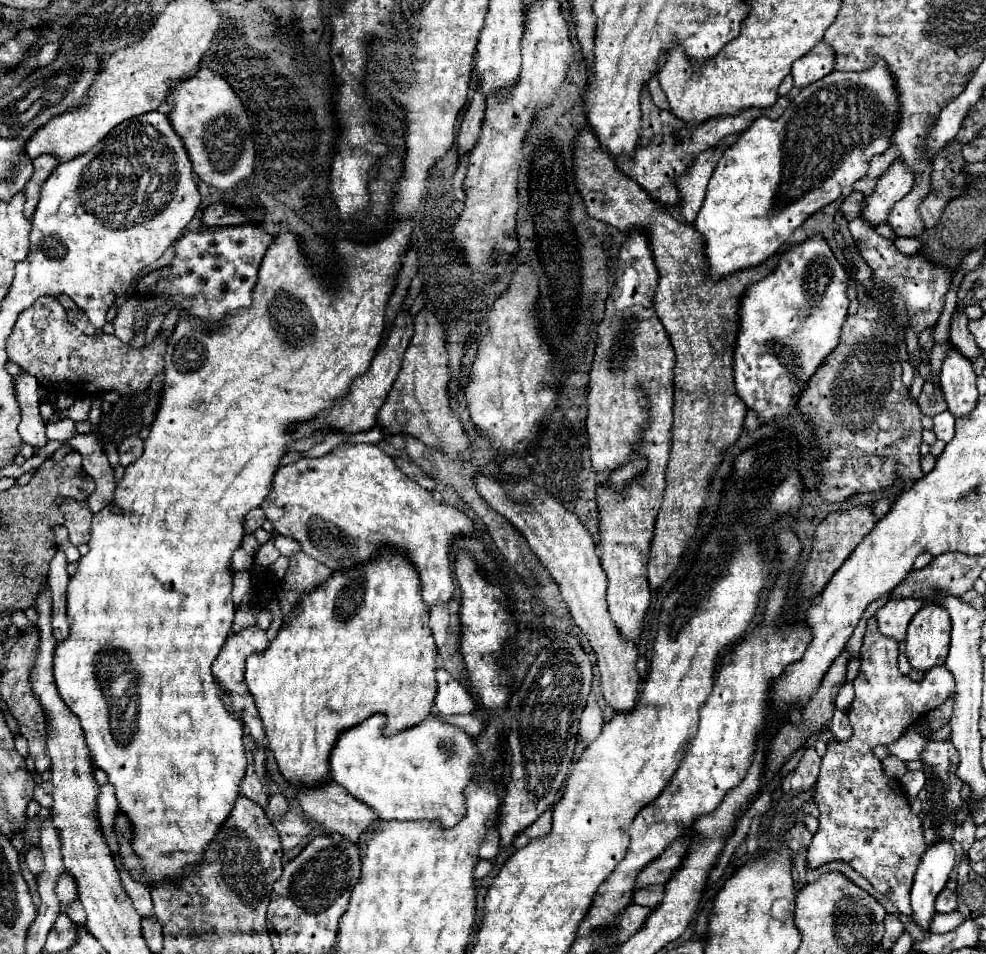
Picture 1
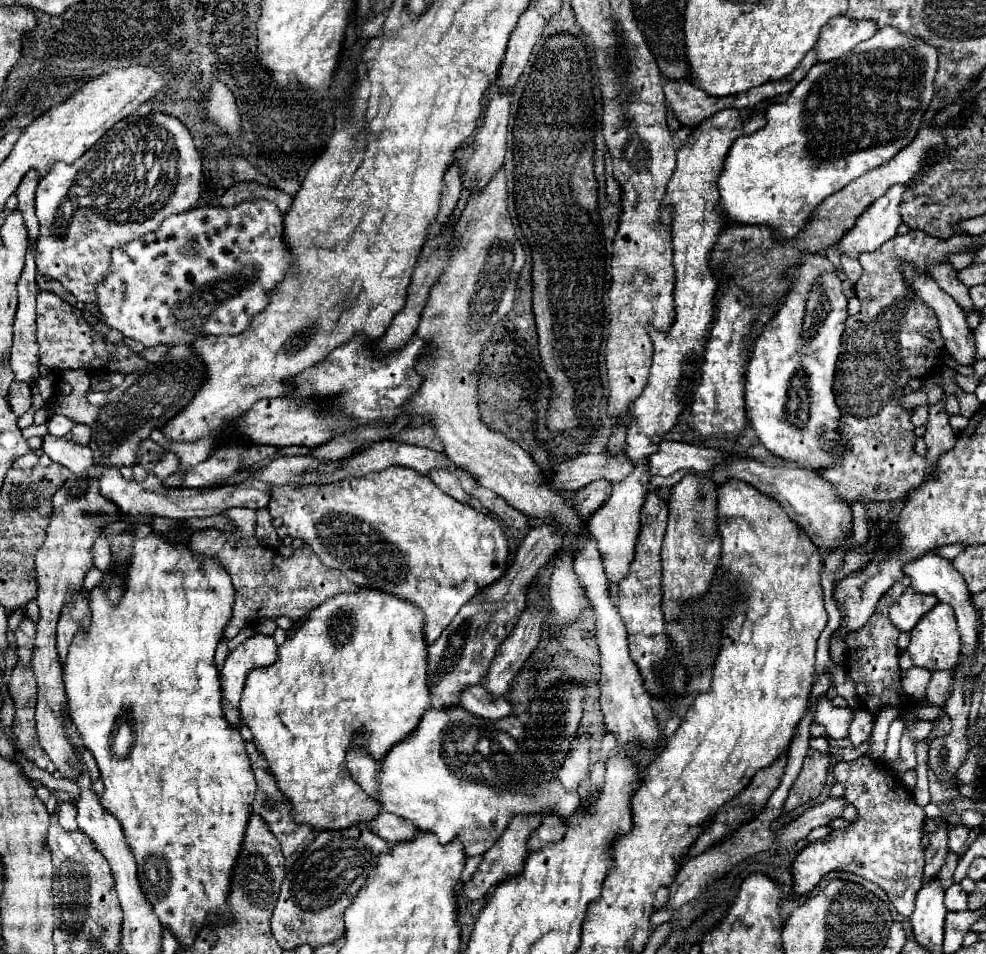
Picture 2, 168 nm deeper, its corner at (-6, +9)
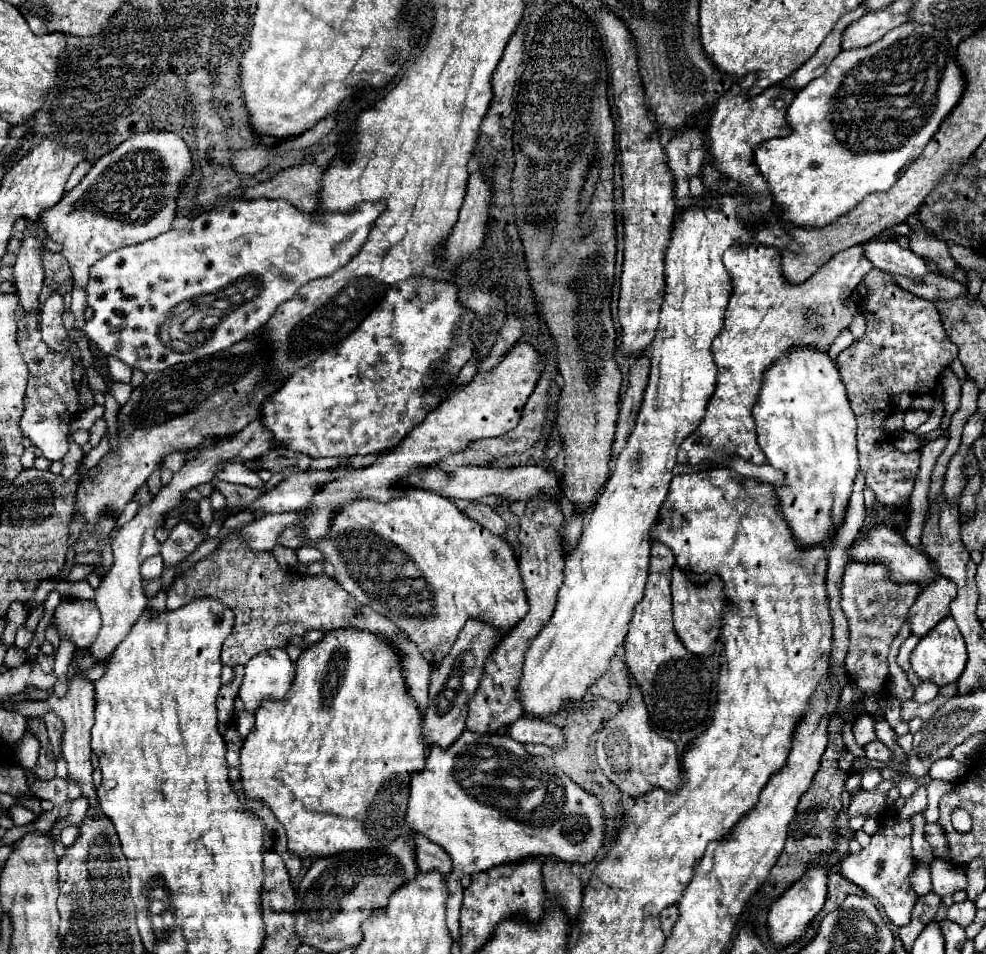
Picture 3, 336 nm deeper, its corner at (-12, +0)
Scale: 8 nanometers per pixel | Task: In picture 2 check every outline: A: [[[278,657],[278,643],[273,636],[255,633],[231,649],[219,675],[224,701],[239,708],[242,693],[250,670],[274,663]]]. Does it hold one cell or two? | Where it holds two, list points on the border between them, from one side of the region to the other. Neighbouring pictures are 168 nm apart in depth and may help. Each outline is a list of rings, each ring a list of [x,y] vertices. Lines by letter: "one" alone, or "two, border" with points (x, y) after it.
A: one

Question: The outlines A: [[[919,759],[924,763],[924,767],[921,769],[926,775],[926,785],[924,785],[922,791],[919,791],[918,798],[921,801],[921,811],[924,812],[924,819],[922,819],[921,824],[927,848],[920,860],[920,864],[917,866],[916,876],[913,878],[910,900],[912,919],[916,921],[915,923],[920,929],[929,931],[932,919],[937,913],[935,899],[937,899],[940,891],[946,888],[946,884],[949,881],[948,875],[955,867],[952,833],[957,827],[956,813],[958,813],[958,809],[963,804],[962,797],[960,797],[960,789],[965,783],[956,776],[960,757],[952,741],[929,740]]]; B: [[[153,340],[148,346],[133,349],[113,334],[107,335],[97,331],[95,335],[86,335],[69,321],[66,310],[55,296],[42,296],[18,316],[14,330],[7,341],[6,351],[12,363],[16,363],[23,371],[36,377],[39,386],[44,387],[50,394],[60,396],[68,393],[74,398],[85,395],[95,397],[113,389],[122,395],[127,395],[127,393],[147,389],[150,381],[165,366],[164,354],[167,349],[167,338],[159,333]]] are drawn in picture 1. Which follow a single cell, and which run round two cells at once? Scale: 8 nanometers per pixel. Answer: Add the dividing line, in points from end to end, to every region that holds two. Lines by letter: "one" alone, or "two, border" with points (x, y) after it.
A: two, border (951, 841), (946, 839), (934, 841), (927, 846)
B: one

